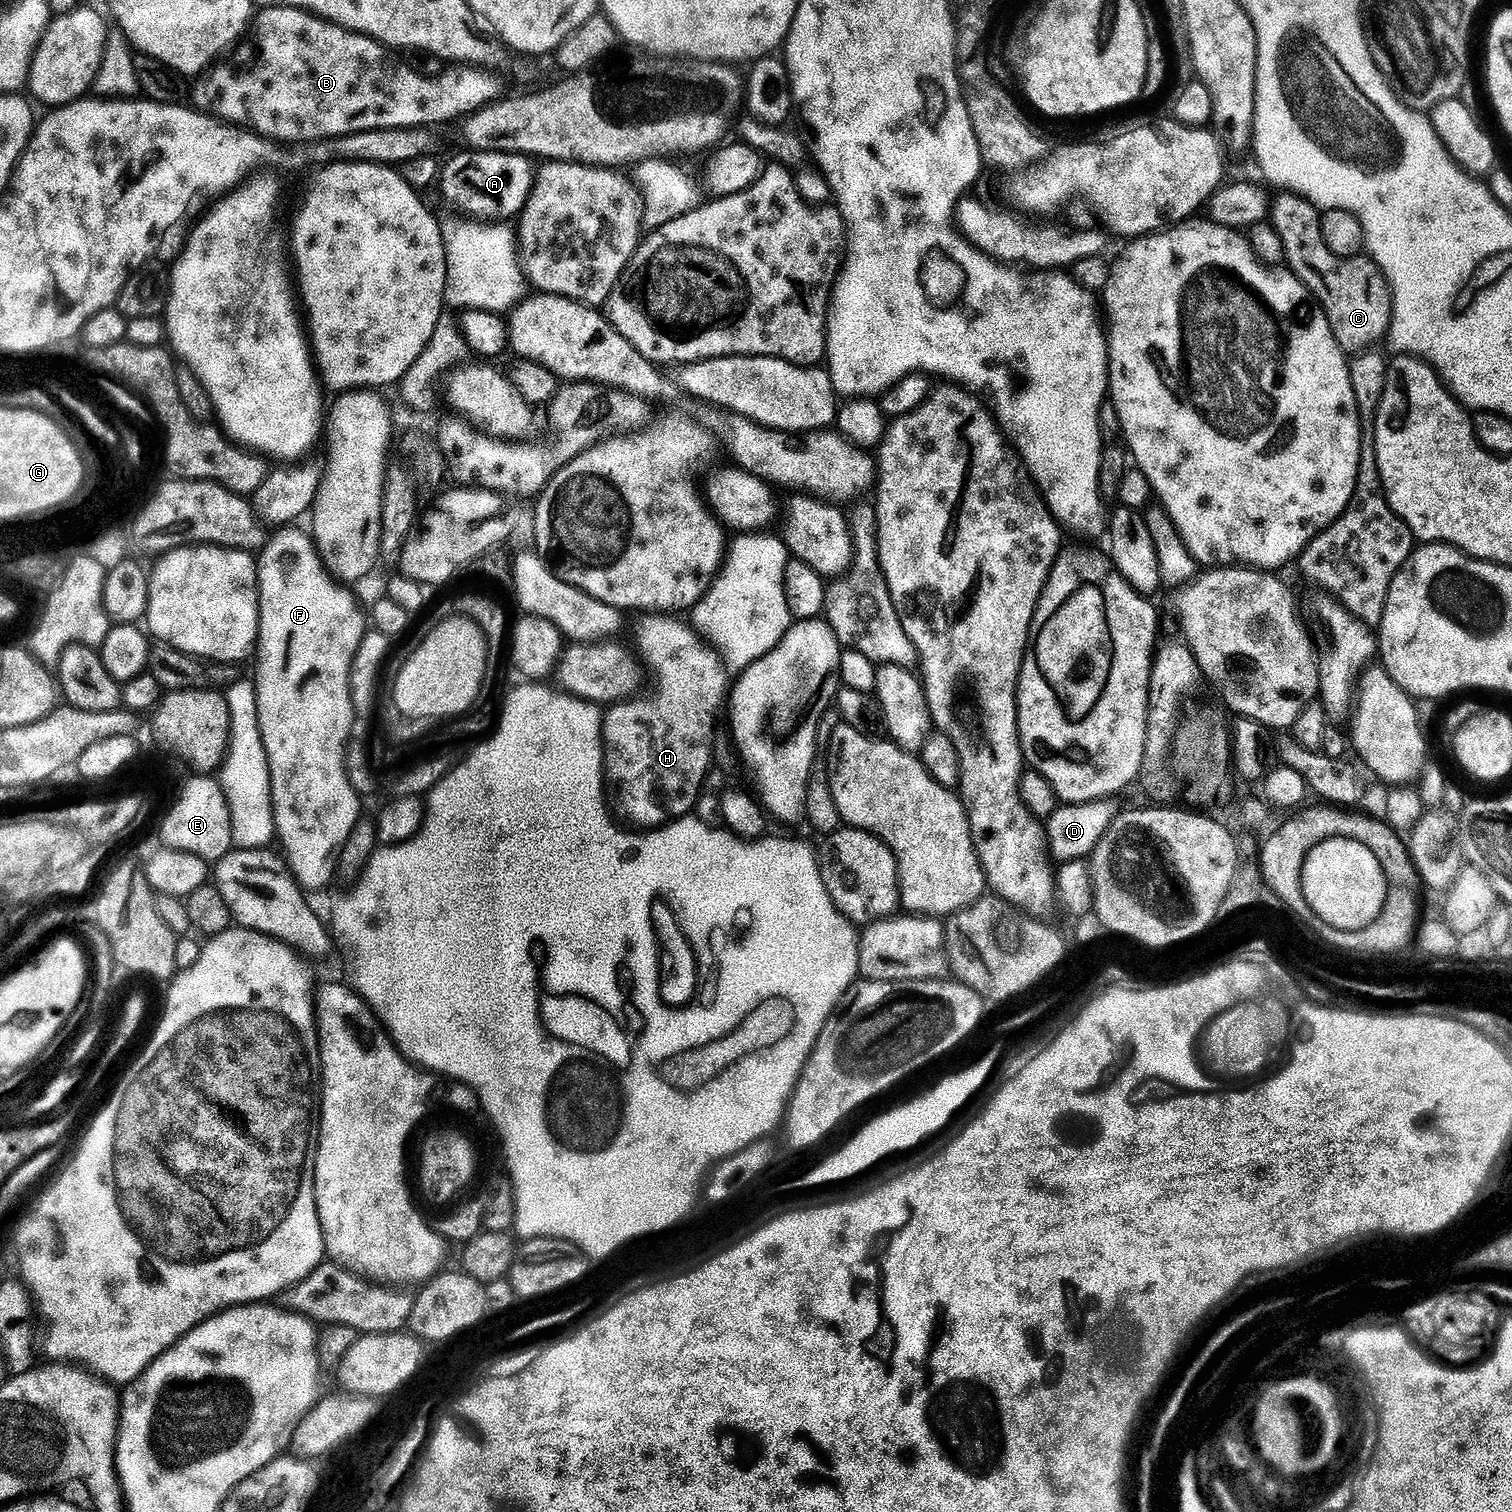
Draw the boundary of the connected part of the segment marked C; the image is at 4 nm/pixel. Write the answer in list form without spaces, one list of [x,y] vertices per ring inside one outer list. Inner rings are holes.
[[[1280,194],[1271,201],[1270,223],[1276,229],[1278,238],[1282,238],[1284,259],[1287,267],[1295,274],[1308,291],[1313,301],[1320,303],[1319,311],[1330,322],[1332,337],[1346,354],[1363,354],[1377,347],[1380,339],[1389,335],[1392,327],[1392,291],[1382,270],[1371,258],[1363,255],[1342,258],[1336,256],[1326,246],[1320,230],[1321,213],[1316,205],[1295,194]]]

